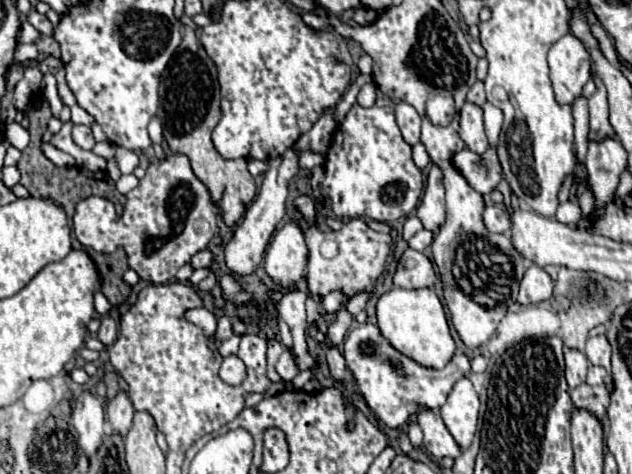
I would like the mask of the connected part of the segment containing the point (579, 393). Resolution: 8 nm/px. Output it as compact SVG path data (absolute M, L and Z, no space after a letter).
M582 383L574 391L570 391L570 397L574 401L574 409L586 409L602 423L602 419L606 417L606 407L610 403L612 391L614 387L592 387L588 383Z

